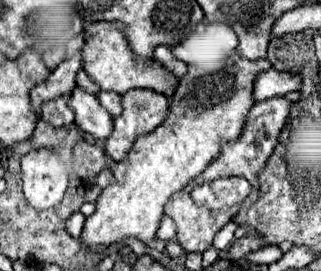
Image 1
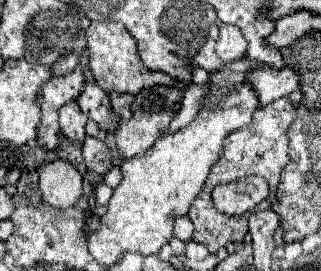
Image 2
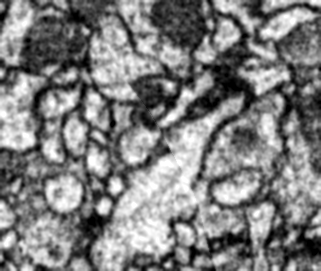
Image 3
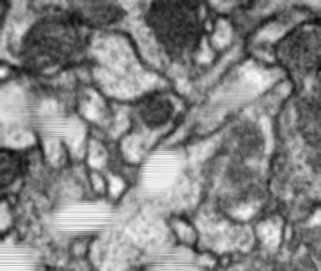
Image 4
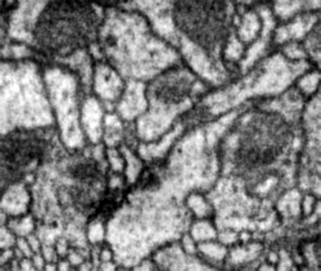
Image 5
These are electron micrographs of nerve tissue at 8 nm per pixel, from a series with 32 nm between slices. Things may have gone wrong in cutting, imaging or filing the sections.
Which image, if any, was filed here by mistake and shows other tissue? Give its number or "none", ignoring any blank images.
none

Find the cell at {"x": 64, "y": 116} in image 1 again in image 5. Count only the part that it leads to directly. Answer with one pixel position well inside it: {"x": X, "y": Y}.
{"x": 92, "y": 112}

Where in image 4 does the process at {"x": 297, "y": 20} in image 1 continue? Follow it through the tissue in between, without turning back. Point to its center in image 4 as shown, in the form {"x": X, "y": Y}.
{"x": 278, "y": 29}

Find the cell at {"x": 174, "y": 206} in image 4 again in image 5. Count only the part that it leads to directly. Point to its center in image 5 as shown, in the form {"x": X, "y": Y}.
{"x": 153, "y": 214}

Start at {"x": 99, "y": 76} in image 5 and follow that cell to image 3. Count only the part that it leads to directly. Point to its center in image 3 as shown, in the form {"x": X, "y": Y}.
{"x": 95, "y": 110}

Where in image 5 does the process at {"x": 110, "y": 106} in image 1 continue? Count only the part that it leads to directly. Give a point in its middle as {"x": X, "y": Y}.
{"x": 133, "y": 102}

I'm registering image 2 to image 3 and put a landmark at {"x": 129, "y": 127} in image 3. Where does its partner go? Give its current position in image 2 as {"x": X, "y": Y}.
{"x": 125, "y": 118}

